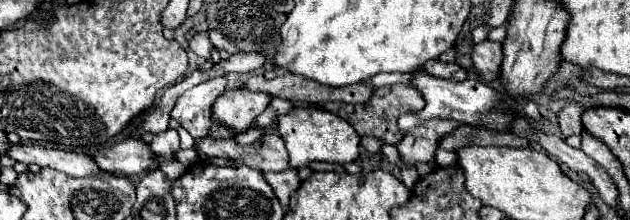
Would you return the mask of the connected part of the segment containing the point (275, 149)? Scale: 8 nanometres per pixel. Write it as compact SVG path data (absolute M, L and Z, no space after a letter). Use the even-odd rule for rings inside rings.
M262 135L256 143L240 147L234 139L216 141L216 149L204 149L208 157L224 157L240 161L258 171L284 171L288 169L288 151L284 141L276 135Z

